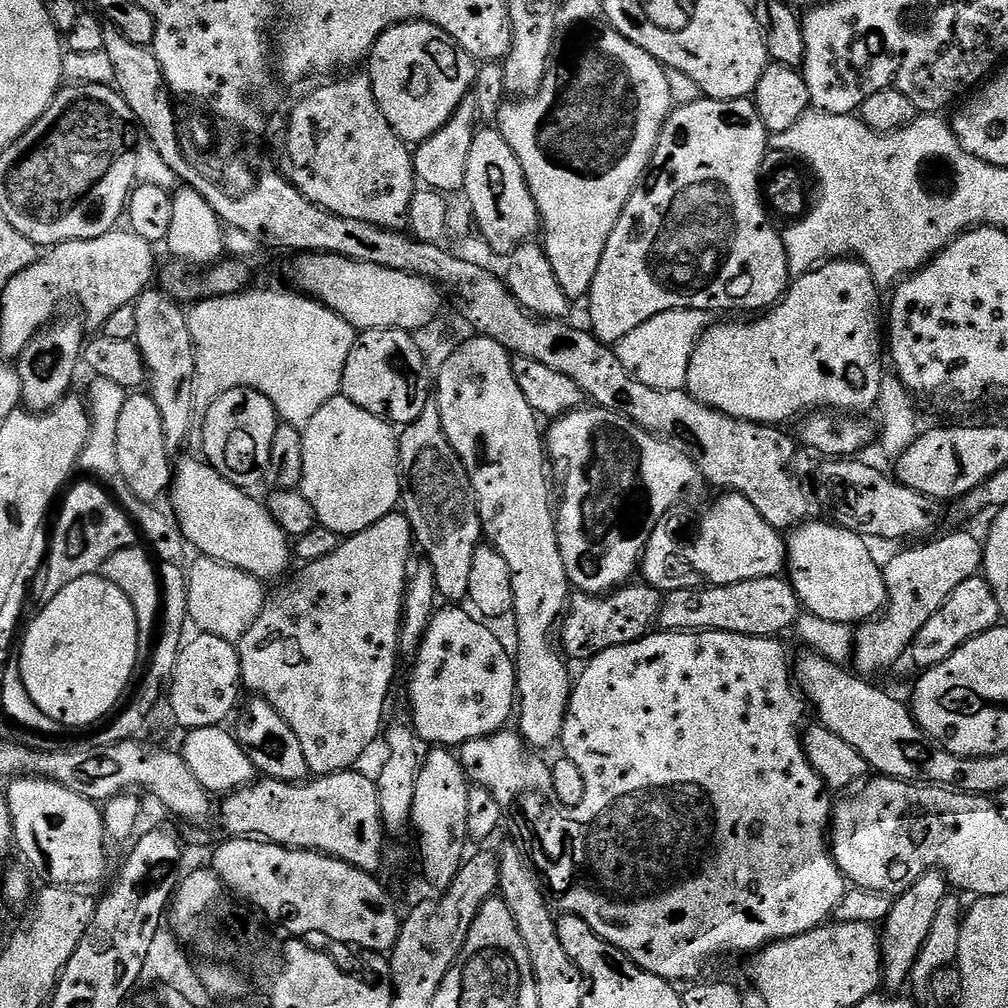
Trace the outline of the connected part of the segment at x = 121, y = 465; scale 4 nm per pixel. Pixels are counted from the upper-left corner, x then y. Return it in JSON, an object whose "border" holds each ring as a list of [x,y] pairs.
{"border":[[[132,394],[127,397],[118,419],[117,446],[119,479],[128,484],[138,498],[159,501],[159,496],[169,491],[174,464],[168,461],[170,453],[162,430],[162,414],[158,414],[158,406],[151,395]]]}

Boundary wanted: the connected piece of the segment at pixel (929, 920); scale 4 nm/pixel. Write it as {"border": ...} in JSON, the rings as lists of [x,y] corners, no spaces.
{"border":[[[932,869],[920,875],[910,890],[893,901],[891,912],[884,921],[880,934],[882,984],[885,989],[900,990],[904,983],[905,985],[909,983],[912,967],[925,944],[932,924],[934,924],[934,918],[936,918],[942,898],[949,893],[949,890],[950,886],[944,873],[939,869]]]}

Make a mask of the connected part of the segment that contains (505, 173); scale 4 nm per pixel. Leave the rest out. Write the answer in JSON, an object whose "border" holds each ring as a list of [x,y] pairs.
{"border":[[[484,127],[488,128],[479,129],[476,132],[474,143],[470,145],[470,158],[466,161],[466,182],[462,192],[463,195],[468,195],[468,204],[472,207],[473,218],[476,219],[477,230],[475,231],[478,236],[485,239],[494,251],[510,253],[520,244],[531,241],[535,237],[532,236],[535,232],[537,235],[538,229],[541,227],[540,211],[530,194],[530,186],[526,182],[522,166],[514,154],[514,150],[510,150],[499,127]]]}

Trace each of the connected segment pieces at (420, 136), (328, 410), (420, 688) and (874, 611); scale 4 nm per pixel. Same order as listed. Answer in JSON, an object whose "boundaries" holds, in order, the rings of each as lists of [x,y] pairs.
{"boundaries":[[[[423,22],[411,24],[395,24],[378,38],[376,45],[366,61],[366,74],[372,80],[374,98],[386,114],[386,122],[405,144],[415,146],[430,138],[436,132],[443,132],[449,127],[448,119],[460,108],[460,103],[473,91],[478,71],[477,61],[469,56],[465,48],[461,48],[438,26]]],[[[343,394],[334,397],[302,429],[302,478],[299,491],[314,506],[316,523],[347,538],[374,526],[400,504],[398,432],[381,416],[354,406]]],[[[437,607],[432,613],[432,621],[428,623],[420,647],[414,652],[416,661],[408,676],[408,708],[412,711],[410,723],[415,728],[417,737],[423,743],[425,740],[428,746],[463,746],[483,736],[492,736],[507,725],[504,723],[511,716],[513,719],[514,709],[518,704],[513,653],[504,649],[503,642],[484,625],[487,623],[483,619],[477,618],[465,608]]],[[[809,519],[792,528],[790,532],[792,537],[789,535],[786,540],[788,549],[786,568],[789,573],[792,571],[790,579],[801,605],[818,618],[853,626],[879,616],[888,602],[888,591],[881,565],[879,563],[876,565],[876,560],[868,549],[869,541],[859,536],[857,532],[851,532],[847,526],[840,525],[839,528],[836,524],[823,524],[816,519]]]]}

